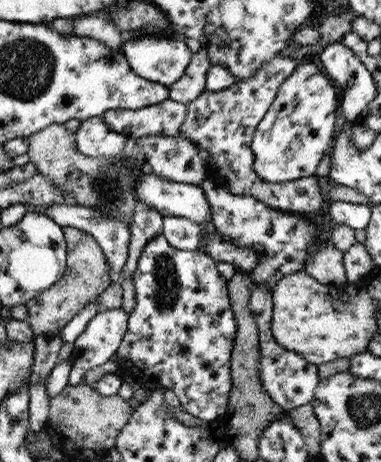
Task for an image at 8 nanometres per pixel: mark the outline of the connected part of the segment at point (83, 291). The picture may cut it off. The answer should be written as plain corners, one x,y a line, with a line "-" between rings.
61,227
61,229
66,245
65,271
52,287
41,290
41,293
27,300
24,305
27,309
26,322
35,336
57,335
65,322
69,322
89,300
95,300
95,297
99,297
99,293
113,282
107,275
109,263
105,261
103,251
93,236
75,227

